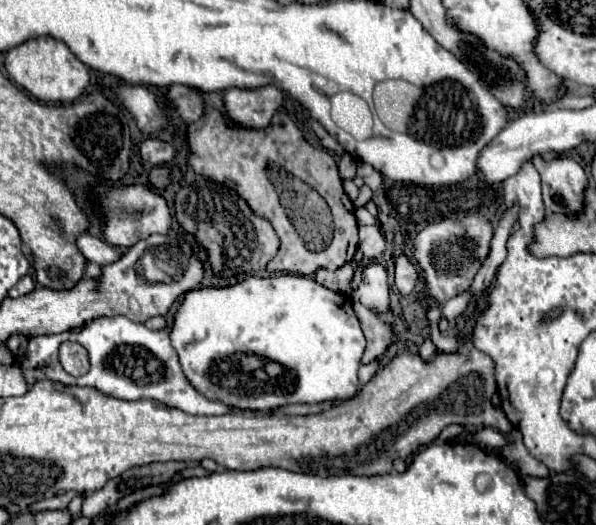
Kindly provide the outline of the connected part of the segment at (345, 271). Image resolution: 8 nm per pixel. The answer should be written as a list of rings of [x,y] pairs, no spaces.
[[[347,262],[347,266],[341,266],[339,270],[319,268],[313,278],[315,278],[319,284],[323,284],[323,286],[335,290],[335,292],[341,292],[341,294],[345,294],[345,296],[351,296],[351,286],[349,286],[349,282],[351,282],[353,272],[355,272],[357,266],[359,266],[359,264]]]

